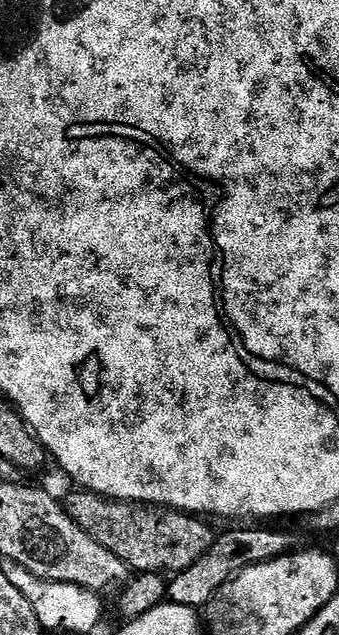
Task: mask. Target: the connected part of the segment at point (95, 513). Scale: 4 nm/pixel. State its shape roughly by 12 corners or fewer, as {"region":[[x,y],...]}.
{"region":[[114,501],[67,515],[135,574],[173,575],[214,542],[201,516]]}

